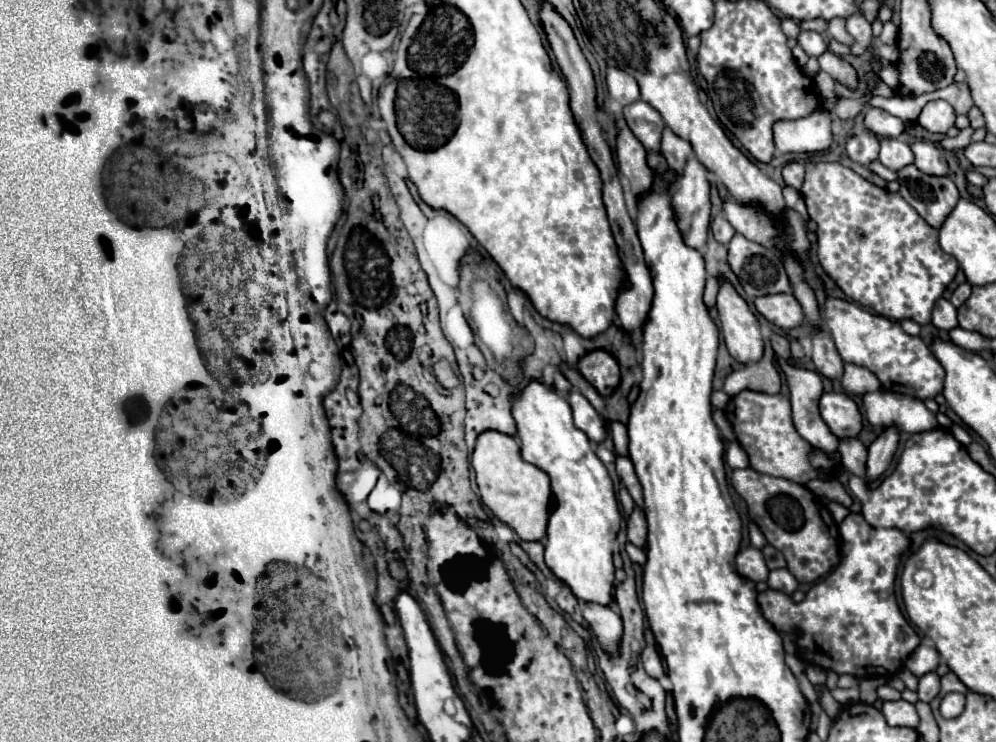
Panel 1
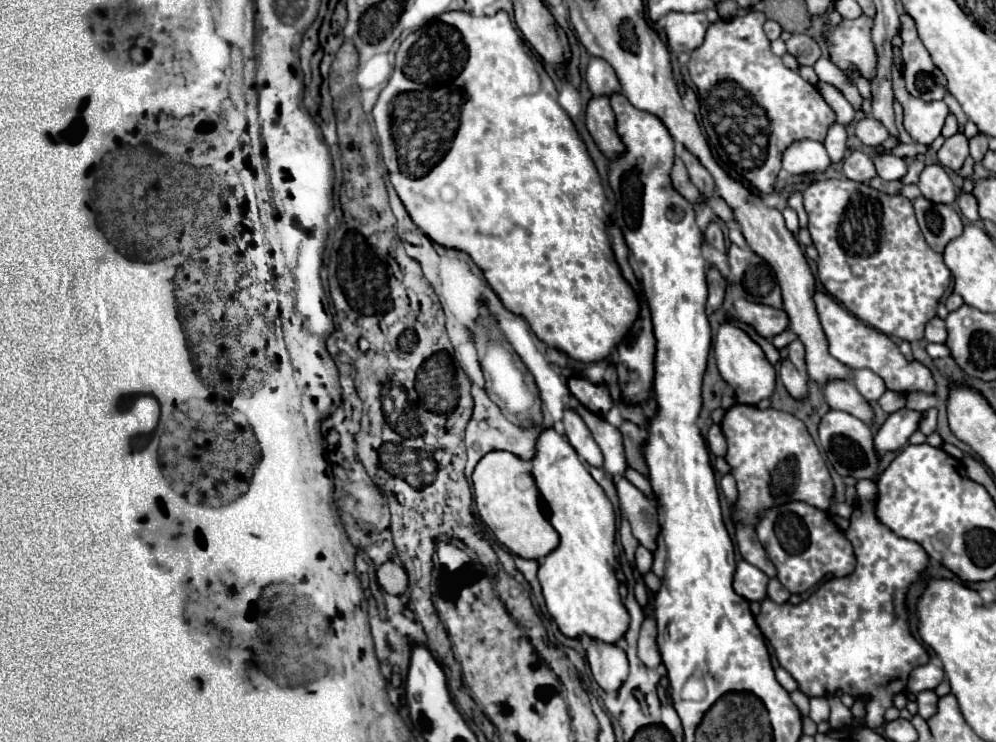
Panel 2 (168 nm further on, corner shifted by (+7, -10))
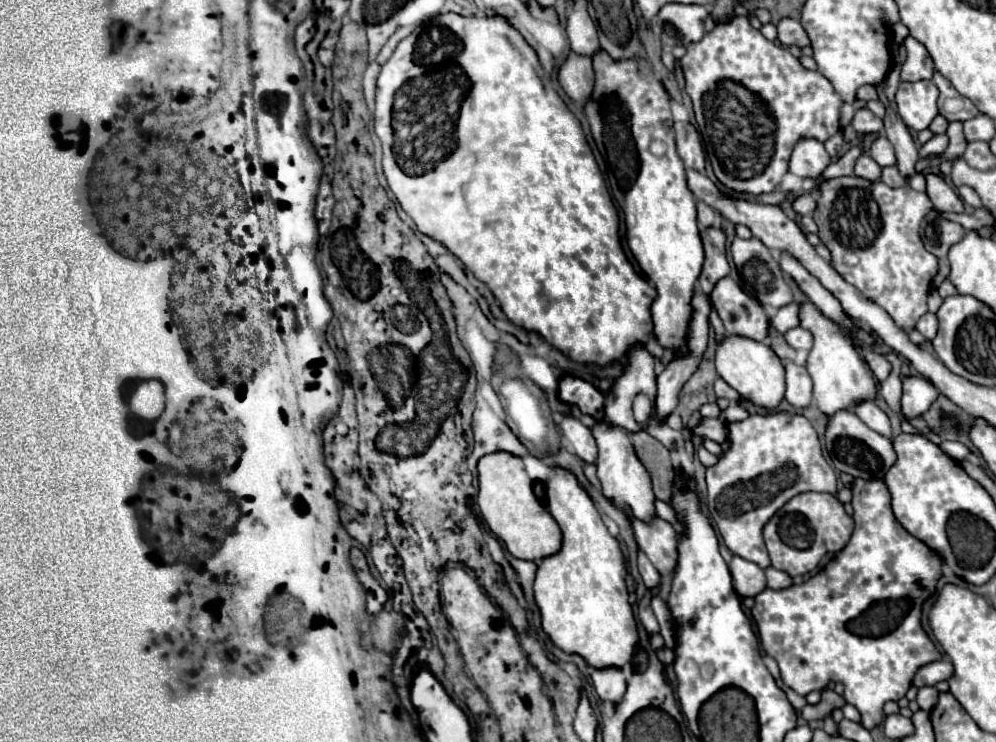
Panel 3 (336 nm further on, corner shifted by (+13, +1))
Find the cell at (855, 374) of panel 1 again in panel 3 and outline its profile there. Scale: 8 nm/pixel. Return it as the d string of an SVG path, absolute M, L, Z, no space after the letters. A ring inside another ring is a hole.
M865 352L865 362L867 362L871 374L873 374L879 382L883 382L883 380L889 376L889 372L891 372L889 360L887 360L885 356L877 354L877 352Z

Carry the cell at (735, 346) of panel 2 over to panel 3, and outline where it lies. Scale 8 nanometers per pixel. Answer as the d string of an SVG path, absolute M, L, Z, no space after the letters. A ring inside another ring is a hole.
M727 336L719 346L715 354L715 366L717 374L733 386L739 394L741 400L749 400L759 408L765 410L775 410L781 400L785 398L785 368L779 360L779 356L763 342L755 342L749 338L739 338L739 336Z

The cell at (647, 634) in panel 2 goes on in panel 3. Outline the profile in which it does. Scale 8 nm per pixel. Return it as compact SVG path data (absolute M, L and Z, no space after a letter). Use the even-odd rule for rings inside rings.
M645 594L645 596L639 600L637 612L639 612L641 624L645 626L645 630L647 630L649 634L659 632L659 624L657 624L657 618L655 618L655 614L653 614L653 608L651 608L651 594Z

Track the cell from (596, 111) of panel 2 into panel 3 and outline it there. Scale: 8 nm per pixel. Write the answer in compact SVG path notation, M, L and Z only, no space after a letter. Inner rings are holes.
M569 52L565 62L559 68L559 84L569 94L571 100L585 104L593 90L593 66L591 56L579 56Z

